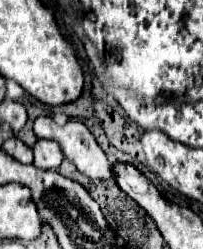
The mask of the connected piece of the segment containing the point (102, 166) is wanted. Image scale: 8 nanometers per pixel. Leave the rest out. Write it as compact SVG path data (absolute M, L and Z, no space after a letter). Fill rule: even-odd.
M39 116L33 124L37 138L53 138L63 146L63 154L89 178L111 178L111 162L95 142L93 134L79 120L57 126L51 116Z

